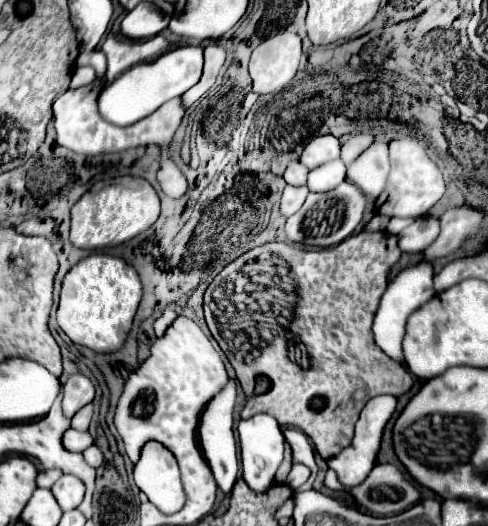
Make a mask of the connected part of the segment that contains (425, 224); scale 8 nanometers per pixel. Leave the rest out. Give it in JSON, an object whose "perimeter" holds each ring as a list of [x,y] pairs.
{"perimeter":[[[434,217],[420,219],[420,221],[412,223],[410,227],[406,227],[398,235],[398,247],[402,251],[410,251],[410,253],[424,251],[434,241],[438,229],[440,229],[438,227],[438,219],[434,219]]]}

